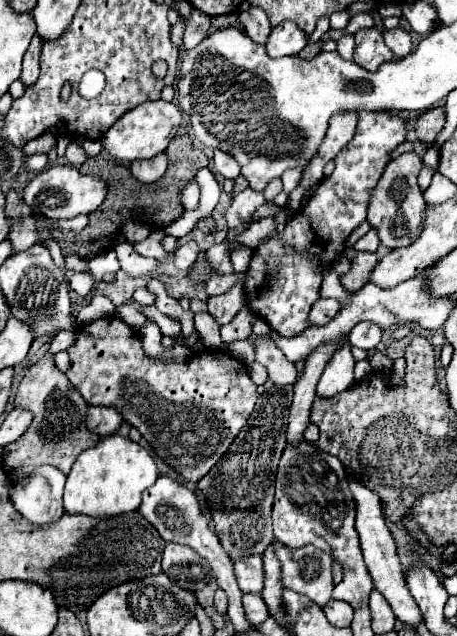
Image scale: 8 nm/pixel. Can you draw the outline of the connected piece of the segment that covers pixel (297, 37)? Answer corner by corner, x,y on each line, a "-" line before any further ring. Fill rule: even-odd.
284,21
282,25
272,27
272,33
266,41
266,51
270,57
286,57
286,55
298,55
306,43
308,43
308,33
302,33
298,25
292,21

